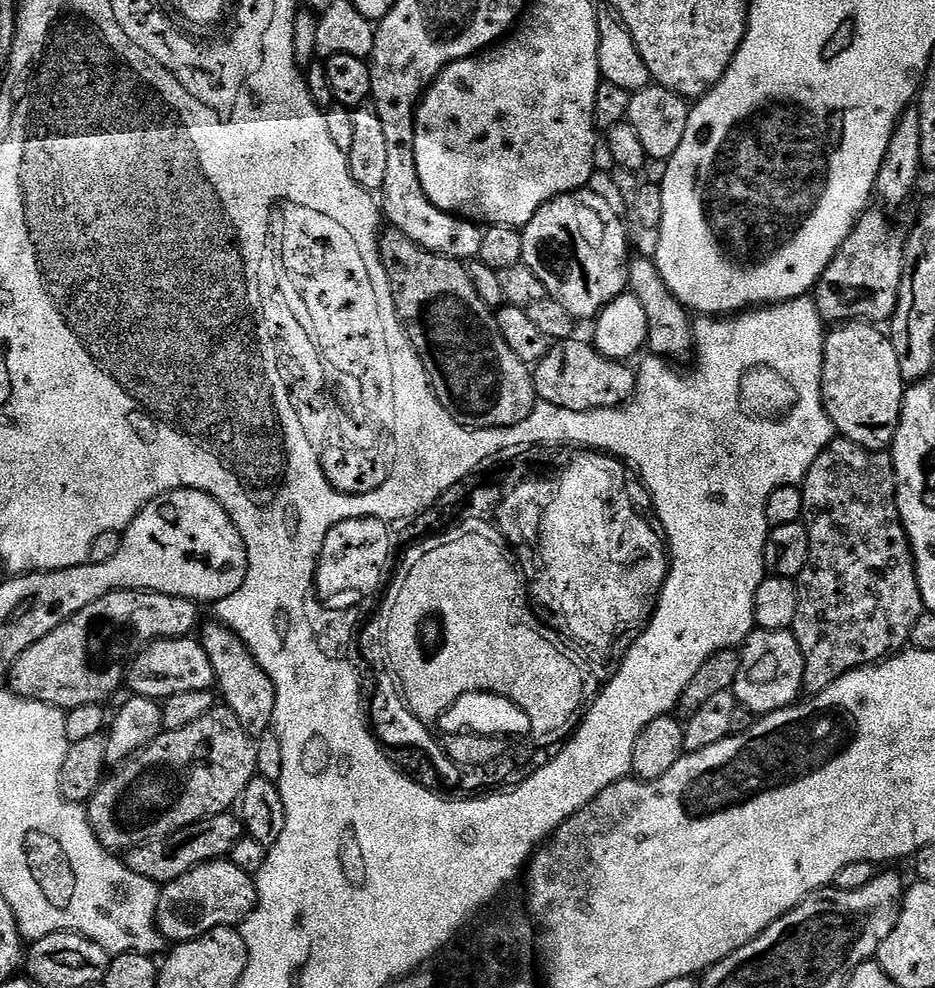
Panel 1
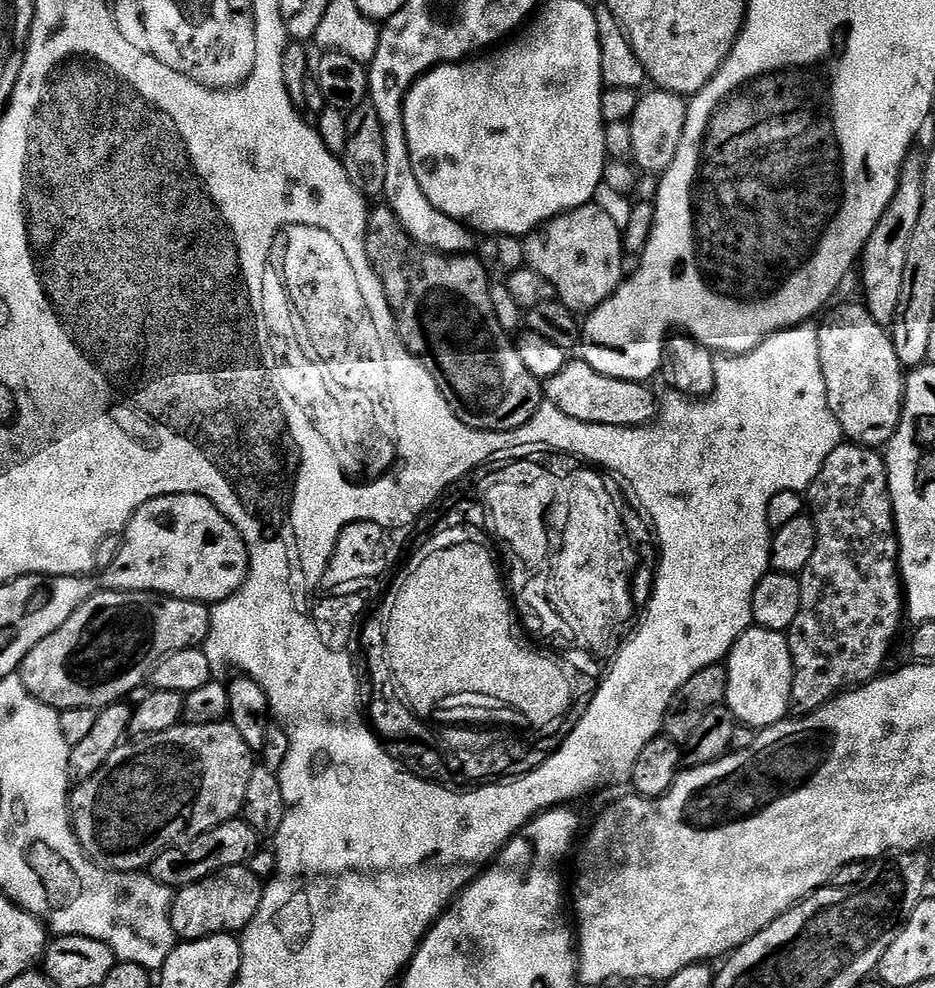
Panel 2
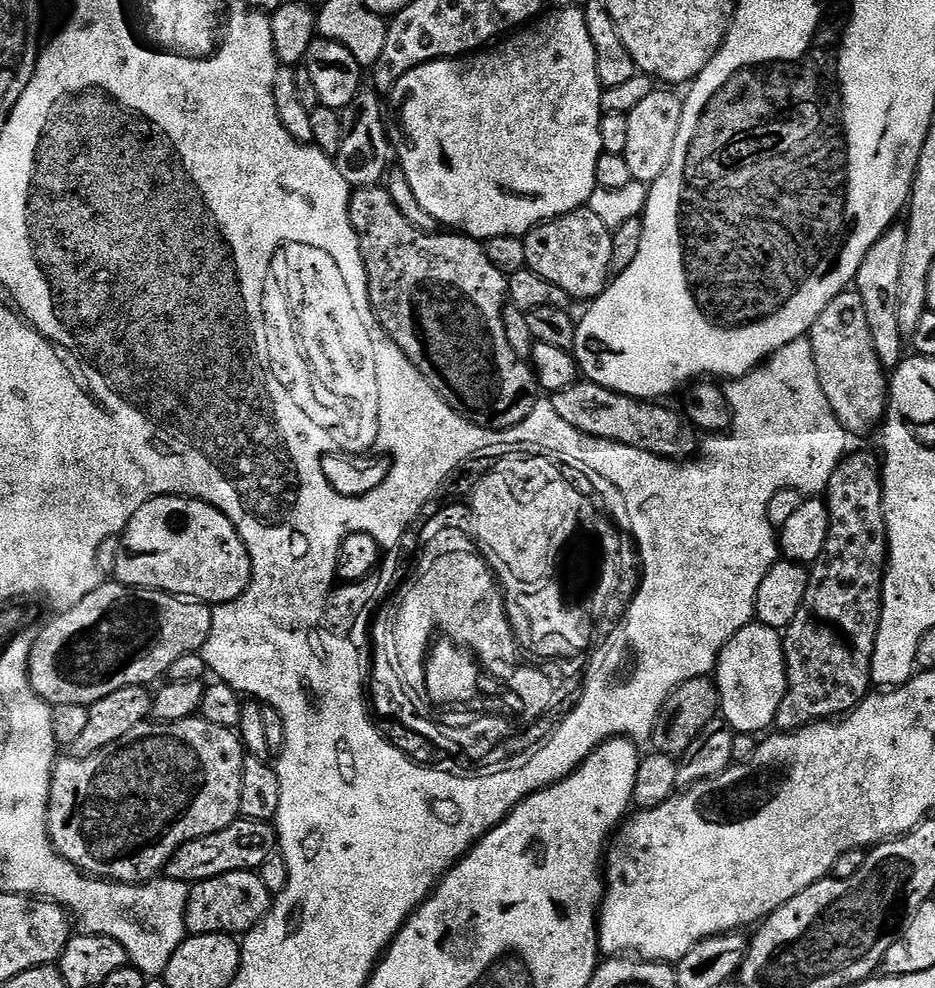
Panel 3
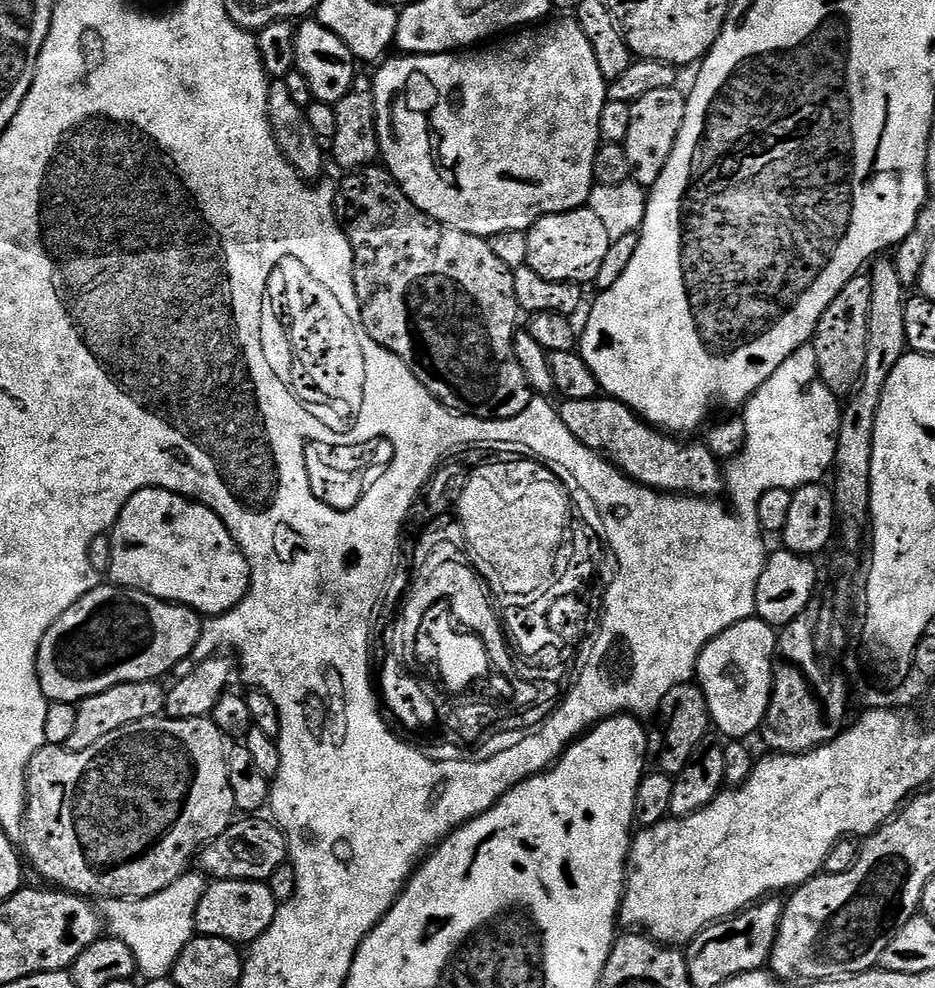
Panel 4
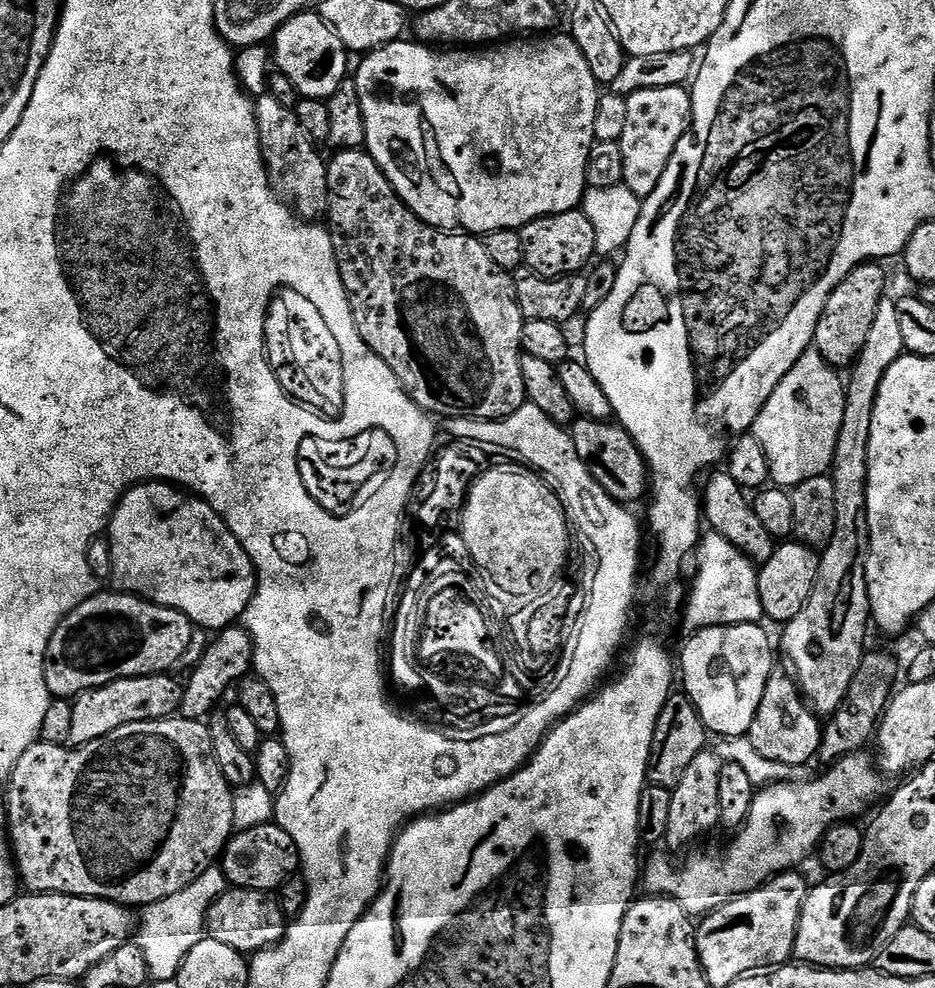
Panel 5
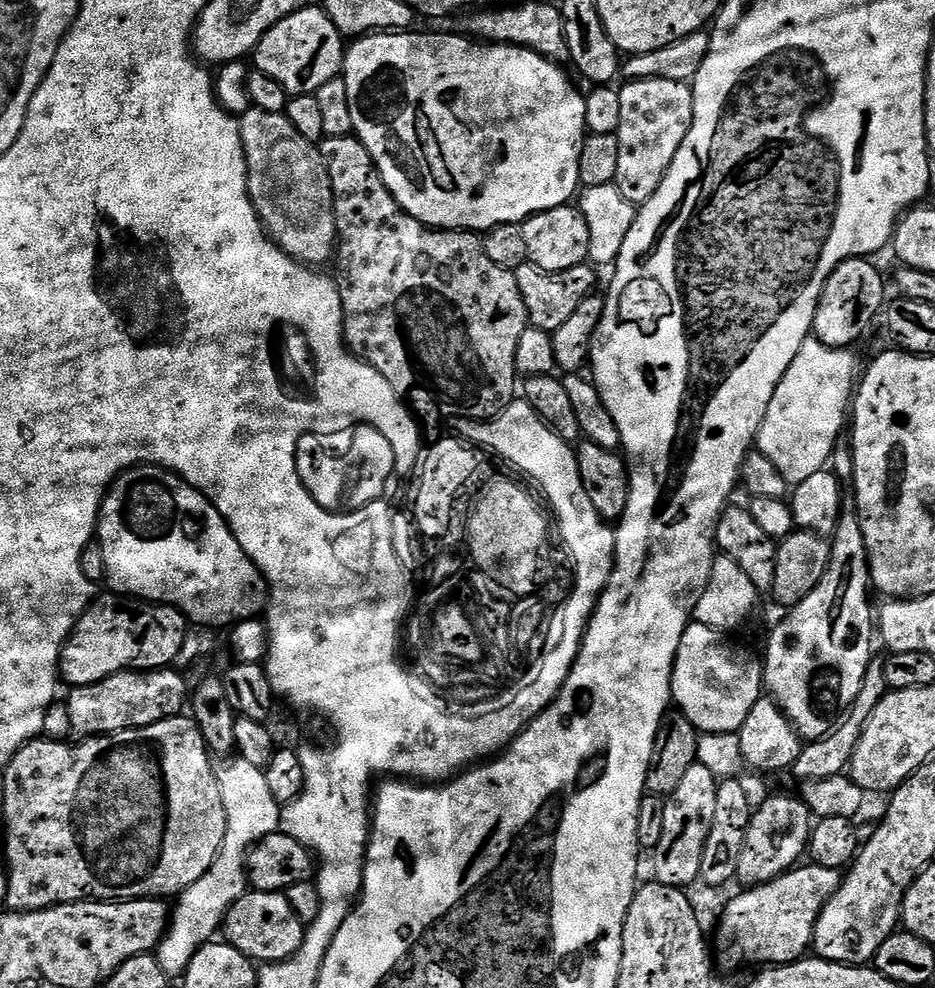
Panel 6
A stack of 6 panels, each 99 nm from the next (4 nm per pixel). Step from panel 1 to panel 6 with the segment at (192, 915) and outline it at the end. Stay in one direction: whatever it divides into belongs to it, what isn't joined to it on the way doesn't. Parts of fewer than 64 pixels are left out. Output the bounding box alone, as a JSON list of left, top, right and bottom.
[222,892,306,964]

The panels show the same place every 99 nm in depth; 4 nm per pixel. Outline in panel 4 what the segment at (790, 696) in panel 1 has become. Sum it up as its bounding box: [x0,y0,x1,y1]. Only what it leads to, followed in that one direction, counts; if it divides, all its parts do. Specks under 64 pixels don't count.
[694,618,778,741]

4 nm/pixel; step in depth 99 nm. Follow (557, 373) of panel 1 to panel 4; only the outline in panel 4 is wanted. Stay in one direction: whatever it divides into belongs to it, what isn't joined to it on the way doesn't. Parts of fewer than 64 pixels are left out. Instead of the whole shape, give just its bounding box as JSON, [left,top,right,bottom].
[558,394,726,498]

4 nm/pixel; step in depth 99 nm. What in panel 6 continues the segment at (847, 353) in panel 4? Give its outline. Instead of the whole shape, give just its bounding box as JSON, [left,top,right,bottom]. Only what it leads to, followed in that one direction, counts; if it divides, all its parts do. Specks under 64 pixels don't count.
[812,258,886,349]

